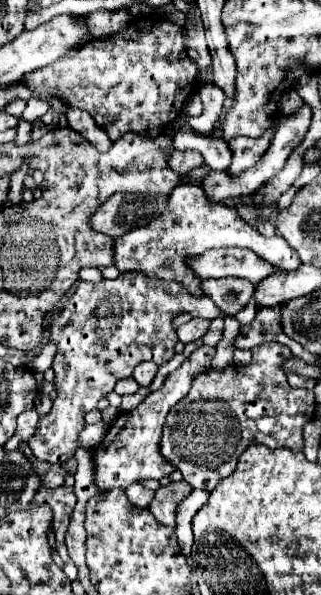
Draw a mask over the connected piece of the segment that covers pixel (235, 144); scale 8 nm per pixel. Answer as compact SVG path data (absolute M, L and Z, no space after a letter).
M276 124L272 128L268 128L268 132L264 132L262 136L256 136L256 138L234 136L228 142L228 146L234 154L232 166L228 170L230 172L240 172L240 170L246 170L252 164L256 164L256 160L260 160L260 156L264 156L264 152L268 150L268 144L274 138L274 130L276 130Z

